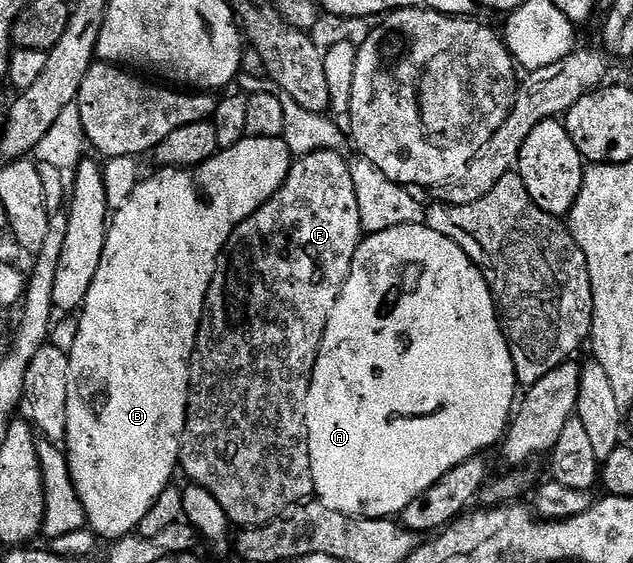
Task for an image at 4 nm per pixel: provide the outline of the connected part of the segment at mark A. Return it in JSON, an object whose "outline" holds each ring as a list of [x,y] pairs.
{"outline":[[[426,223],[390,227],[390,231],[378,231],[377,233],[367,234],[367,236],[361,240],[360,246],[356,248],[352,270],[346,279],[346,283],[342,287],[339,297],[336,299],[336,305],[332,309],[330,319],[326,323],[326,331],[324,332],[322,343],[320,344],[320,354],[316,360],[316,366],[312,372],[312,382],[310,383],[308,402],[306,403],[306,411],[304,412],[304,422],[308,424],[308,446],[310,447],[312,487],[315,496],[319,498],[319,500],[326,502],[334,511],[342,511],[351,517],[395,518],[407,507],[407,505],[414,503],[418,498],[423,497],[426,490],[437,485],[442,479],[442,475],[446,475],[451,469],[458,467],[466,459],[483,454],[485,452],[483,449],[490,448],[496,440],[497,444],[497,442],[507,434],[508,426],[514,416],[514,406],[518,401],[516,389],[518,390],[518,382],[516,379],[514,359],[512,358],[512,347],[508,343],[508,338],[504,336],[504,327],[500,320],[500,314],[496,308],[496,298],[493,294],[491,285],[488,283],[487,276],[480,269],[479,265],[472,262],[468,252],[462,247],[458,247],[458,243],[454,243],[446,235],[438,235],[438,231],[434,231]]]}

